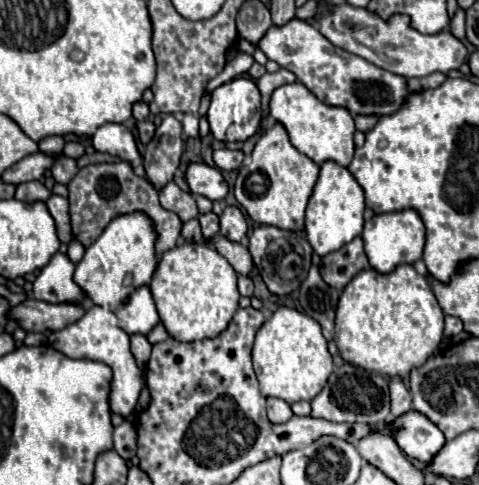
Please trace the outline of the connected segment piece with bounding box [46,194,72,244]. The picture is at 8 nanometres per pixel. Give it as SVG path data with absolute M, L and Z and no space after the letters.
M52 194L46 200L46 206L52 214L52 218L56 220L56 228L58 228L58 238L68 244L72 240L72 230L70 230L70 214L68 214L68 200L62 196Z

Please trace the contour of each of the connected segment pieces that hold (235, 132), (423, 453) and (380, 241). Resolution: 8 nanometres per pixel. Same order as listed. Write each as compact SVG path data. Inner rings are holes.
M234 78L232 82L218 86L210 94L210 106L208 106L206 118L208 118L208 124L210 124L212 136L220 142L244 142L250 136L254 136L258 126L260 126L260 118L262 118L260 92L258 92L254 80Z
M408 412L396 418L392 428L394 440L404 450L404 454L424 464L432 462L446 442L440 428L436 428L426 416L420 416L420 412Z
M404 210L404 212L374 216L370 222L364 224L364 232L362 232L364 250L370 260L370 266L380 274L388 274L398 264L414 264L416 260L422 258L424 234L426 234L426 230L424 230L424 224L420 220L418 212Z

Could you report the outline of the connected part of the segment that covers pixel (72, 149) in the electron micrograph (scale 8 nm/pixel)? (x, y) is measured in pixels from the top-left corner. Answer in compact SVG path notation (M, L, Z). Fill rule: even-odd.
M74 141L66 142L63 149L63 154L77 160L79 157L85 154L85 146L82 145L82 143Z

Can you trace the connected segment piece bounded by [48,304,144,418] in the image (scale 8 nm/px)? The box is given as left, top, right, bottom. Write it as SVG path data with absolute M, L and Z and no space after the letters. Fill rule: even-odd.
M92 304L92 306L88 306L86 314L78 322L74 322L74 324L58 330L58 332L52 332L48 336L48 342L50 342L50 346L54 346L56 350L64 352L70 358L96 360L96 362L108 364L112 368L112 372L114 372L112 392L110 392L110 408L112 408L112 412L120 414L124 418L134 412L134 408L138 404L140 390L144 388L144 372L136 366L134 356L130 352L130 338L118 326L118 320L116 320L114 312Z

